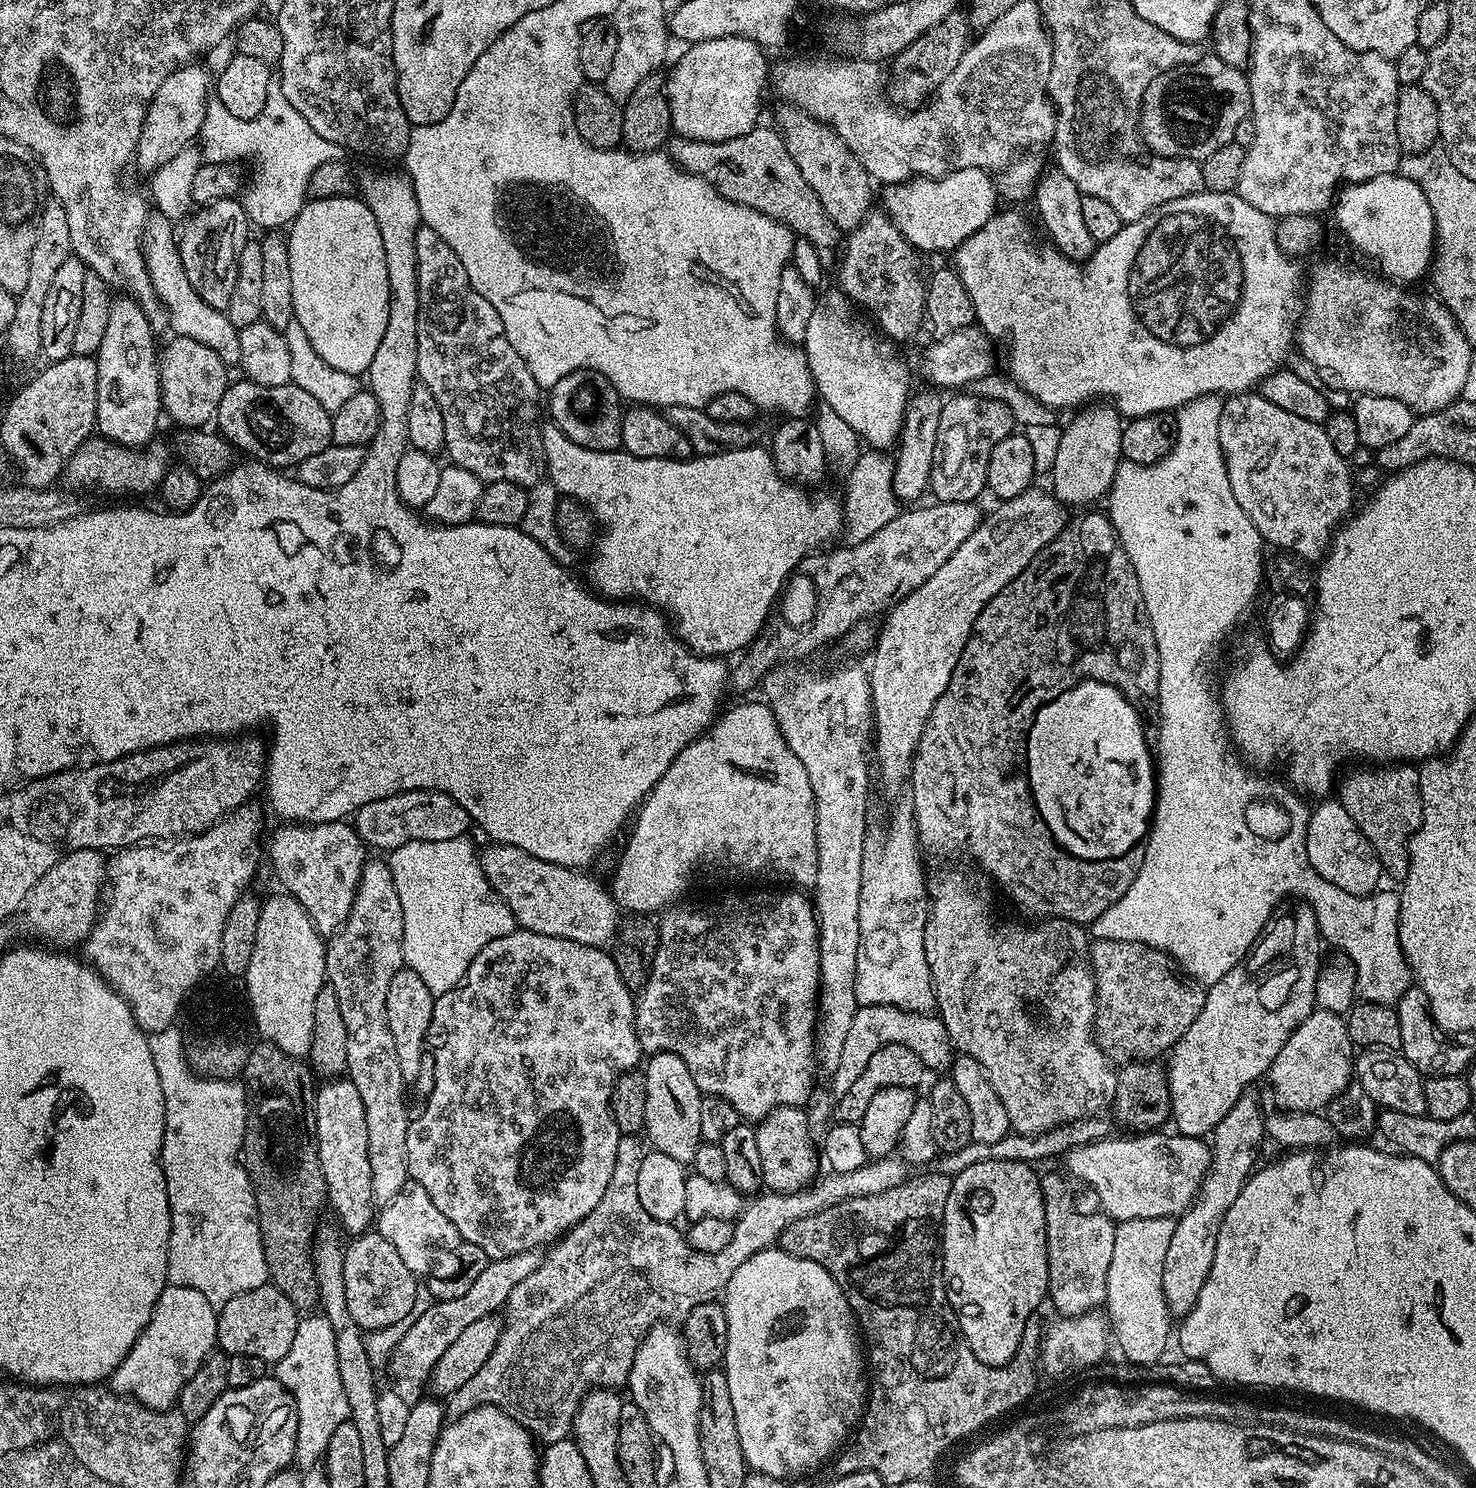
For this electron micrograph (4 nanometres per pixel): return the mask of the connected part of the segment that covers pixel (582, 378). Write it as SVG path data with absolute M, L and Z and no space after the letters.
M579 368L562 377L547 393L551 423L558 425L562 434L586 450L615 452L621 447L622 418L626 408L614 386L600 372Z

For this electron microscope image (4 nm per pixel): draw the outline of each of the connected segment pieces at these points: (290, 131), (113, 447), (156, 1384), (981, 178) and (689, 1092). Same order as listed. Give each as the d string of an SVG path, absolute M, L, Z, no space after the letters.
M273 86L268 92L266 106L255 120L234 118L219 100L209 99L198 144L204 147L203 159L213 164L252 160L256 156L256 165L252 168L253 184L249 188L247 185L242 192L244 212L255 227L257 224L260 228L268 228L264 230L280 230L280 227L291 225L306 203L301 196L296 196L296 200L276 200L276 184L280 184L280 176L292 172L292 184L307 184L312 164L320 165L320 160L324 161L324 156L328 156L324 148L328 148L330 141L314 134L314 126L310 126L310 122L286 102L286 94L282 94L278 86Z
M89 438L84 441L83 444L80 444L76 447L74 451L72 451L71 456L68 457L66 461L66 467L62 472L63 479L68 479L67 486L69 489L77 490L76 488L81 488L84 492L105 492L108 496L140 496L143 492L156 492L159 489L160 484L163 482L164 475L169 472L170 469L170 462L168 459L171 458L172 452L170 449L167 448L166 445L160 444L157 448L150 448L152 446L135 446L135 447L128 447L125 444L116 444L112 440L105 440L103 438Z
M168 1284L152 1311L152 1317L126 1358L110 1377L111 1391L137 1400L148 1408L168 1410L179 1401L182 1386L194 1378L194 1370L217 1347L216 1317L218 1310L190 1286Z
M966 167L950 171L939 178L916 176L901 183L889 184L884 190L886 191L885 215L917 251L955 251L962 241L980 230L997 211L995 204L998 190L995 181L989 176L991 175L983 168Z
M653 1052L647 1057L642 1068L644 1078L644 1127L648 1132L648 1140L655 1151L662 1154L670 1154L679 1164L691 1165L696 1148L702 1142L700 1139L700 1127L698 1126L698 1102L702 1095L700 1087L694 1082L690 1070L686 1070L686 1062L678 1058L673 1052Z

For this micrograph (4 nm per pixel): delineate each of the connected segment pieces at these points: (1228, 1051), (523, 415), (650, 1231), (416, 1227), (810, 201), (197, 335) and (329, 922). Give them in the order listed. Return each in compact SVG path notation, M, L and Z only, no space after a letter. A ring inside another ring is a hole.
M1303 902L1297 905L1293 912L1285 916L1277 915L1256 941L1246 957L1246 967L1239 973L1240 984L1221 982L1205 991L1204 1005L1198 1018L1170 1049L1166 1063L1168 1090L1172 1095L1170 1116L1174 1124L1176 1120L1180 1127L1177 1129L1183 1135L1203 1137L1211 1133L1233 1108L1236 1100L1246 1092L1249 1087L1247 1084L1254 1083L1263 1072L1265 1075L1271 1069L1273 1060L1282 1046L1286 1046L1290 1034L1294 1034L1297 1026L1317 1007L1315 982L1322 963L1322 956L1319 956L1322 937L1316 925L1314 910Z
M420 227L416 231L416 241L414 242L416 251L416 277L418 278L418 298L420 299L420 309L418 310L418 322L416 323L416 374L419 383L428 387L430 394L438 398L438 406L442 410L442 422L444 423L444 447L443 451L448 452L448 460L457 464L459 468L470 470L478 479L485 482L493 480L494 482L514 482L531 486L542 480L546 472L544 463L544 450L542 448L542 438L540 437L541 421L536 420L536 392L538 385L536 379L530 374L526 362L514 350L514 346L506 338L506 330L502 326L502 318L494 306L482 294L478 294L472 289L472 279L466 274L466 266L458 258L458 254L434 230L426 227Z
M616 1170L612 1174L611 1186L605 1187L604 1196L598 1202L598 1206L594 1206L594 1210L590 1210L590 1214L586 1218L582 1218L573 1228L569 1228L563 1237L551 1245L547 1249L547 1254L541 1259L540 1265L534 1270L528 1278L523 1278L522 1282L518 1282L516 1286L510 1290L508 1300L502 1307L502 1324L499 1336L496 1337L496 1345L493 1346L492 1352L489 1353L484 1365L477 1370L470 1378L466 1378L466 1382L457 1392L453 1392L447 1401L446 1408L449 1413L459 1414L468 1412L477 1406L491 1406L493 1408L501 1408L508 1416L519 1420L523 1428L528 1429L537 1441L544 1440L545 1445L553 1444L559 1440L565 1439L573 1431L574 1421L576 1419L576 1411L580 1409L580 1402L593 1390L620 1390L628 1383L628 1375L632 1369L632 1363L636 1357L636 1350L641 1340L648 1335L648 1331L654 1325L661 1322L671 1321L671 1316L679 1317L681 1314L687 1314L690 1309L699 1304L709 1303L715 1294L723 1293L724 1286L728 1282L728 1275L736 1269L736 1265L741 1264L753 1252L760 1252L764 1248L775 1245L779 1239L782 1227L786 1227L784 1220L780 1220L780 1212L784 1212L784 1200L766 1200L762 1194L757 1195L752 1205L745 1207L739 1213L738 1219L734 1224L732 1233L732 1241L726 1246L722 1246L722 1250L717 1252L699 1252L689 1246L685 1233L680 1232L675 1227L675 1223L667 1220L659 1220L650 1214L646 1214L646 1210L642 1210L642 1206L638 1202L638 1198L633 1194L634 1176L631 1171L621 1172Z
M415 1182L406 1183L391 1198L393 1200L381 1212L380 1209L378 1212L380 1235L386 1238L386 1242L390 1242L390 1246L394 1246L394 1250L398 1250L402 1262L406 1262L408 1269L417 1278L442 1278L444 1280L447 1276L453 1276L458 1267L458 1253L462 1243L454 1222L450 1222L450 1218L446 1218L446 1214L442 1214L442 1210L434 1206L434 1202L430 1202L430 1194L426 1194L426 1190L422 1190L422 1186Z
M757 126L750 134L713 144L676 138L671 141L670 155L685 171L709 180L728 200L779 220L793 233L801 232L816 251L817 262L824 268L835 269L842 233L822 210L822 202L818 202L818 194L810 190L810 182L802 178L802 170L798 170L794 158L790 158L790 150L786 150L783 135L772 128Z
M151 215L143 230L142 249L151 288L159 305L163 305L166 310L170 332L209 346L219 354L225 367L235 367L239 365L241 358L241 342L237 327L223 309L210 306L190 285L190 278L187 277L185 267L182 265L180 247L169 224L171 223L166 216Z
M321 820L319 822L313 823L311 826L302 826L306 828L295 828L297 826L295 823L288 822L285 823L285 828L280 828L272 837L267 837L266 840L266 860L272 863L272 868L276 871L276 876L280 879L280 884L285 893L289 896L293 896L296 901L300 903L301 906L306 910L306 914L312 919L312 925L317 928L322 934L332 934L338 929L343 927L344 921L347 920L348 911L351 908L352 900L356 897L356 886L357 882L360 880L360 871L363 868L366 855L366 845L363 840L360 839L359 834L356 833L355 827L351 823L345 822L344 820Z

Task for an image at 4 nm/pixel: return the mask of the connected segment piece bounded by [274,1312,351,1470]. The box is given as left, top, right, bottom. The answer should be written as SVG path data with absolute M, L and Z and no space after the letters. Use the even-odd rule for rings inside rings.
M316 1312L303 1315L296 1323L295 1338L286 1358L276 1362L274 1376L295 1398L300 1430L296 1436L293 1463L297 1469L305 1470L319 1463L329 1446L330 1435L338 1426L347 1423L351 1412L338 1370L335 1332L328 1317Z

